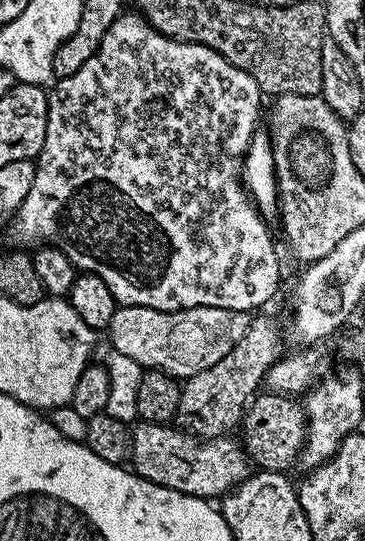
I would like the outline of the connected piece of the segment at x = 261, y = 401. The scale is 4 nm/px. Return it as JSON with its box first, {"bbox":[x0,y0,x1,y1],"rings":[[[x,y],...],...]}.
{"bbox":[239,393,307,472],"rings":[[[261,393],[250,402],[239,424],[240,438],[249,455],[250,464],[263,471],[292,472],[305,446],[307,420],[304,406],[296,398],[280,393]]]}

